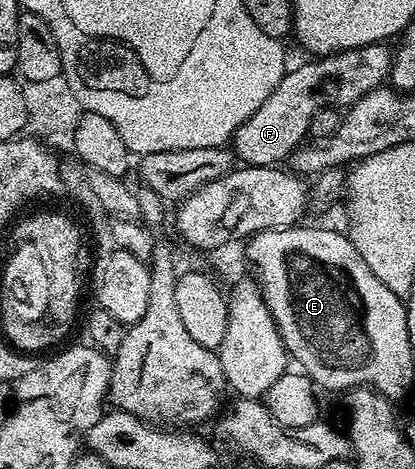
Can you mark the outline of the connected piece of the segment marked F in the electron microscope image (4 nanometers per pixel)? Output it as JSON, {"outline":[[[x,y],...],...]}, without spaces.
{"outline":[[[377,44],[342,50],[319,60],[308,60],[312,62],[304,62],[293,70],[291,67],[274,92],[262,100],[258,112],[233,130],[230,139],[232,153],[245,166],[283,163],[283,158],[285,161],[309,137],[314,116],[324,106],[347,108],[362,100],[362,96],[381,89],[392,71],[392,56],[393,51],[387,45]]]}

